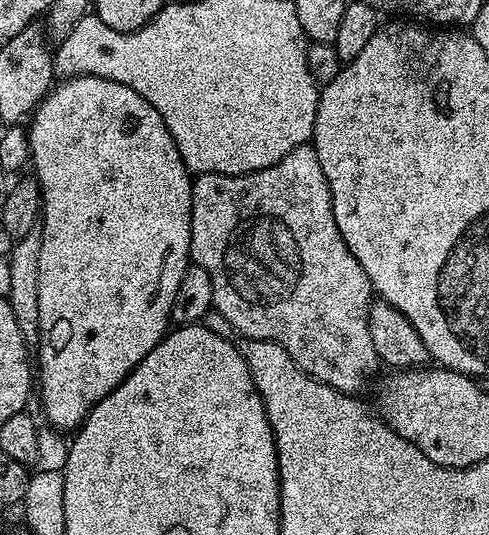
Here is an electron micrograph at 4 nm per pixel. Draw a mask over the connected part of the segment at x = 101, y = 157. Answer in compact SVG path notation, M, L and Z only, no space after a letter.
M82 74L78 78L70 78L61 81L59 84L53 85L49 90L48 95L45 96L36 107L34 113L31 115L30 123L27 127L28 143L30 144L30 152L32 157L30 159L31 165L36 165L36 174L34 174L35 181L40 184L40 197L42 199L42 229L39 231L41 240L41 251L38 253L38 307L40 321L40 343L38 345L38 352L40 352L40 366L38 362L38 397L40 399L40 408L43 417L48 417L47 425L55 428L60 432L72 432L79 427L83 422L84 417L88 415L94 408L94 404L98 404L104 399L114 388L118 388L118 384L124 382L124 378L128 375L160 343L164 335L169 333L171 309L174 308L174 298L178 293L179 285L182 284L183 274L190 265L190 228L192 227L192 183L194 181L193 175L188 169L188 165L182 160L182 156L176 147L174 136L170 132L170 128L166 128L164 118L156 111L150 103L142 96L138 96L138 92L134 92L134 88L130 88L126 84L118 84L114 80L106 80L105 78L95 78L89 74Z

